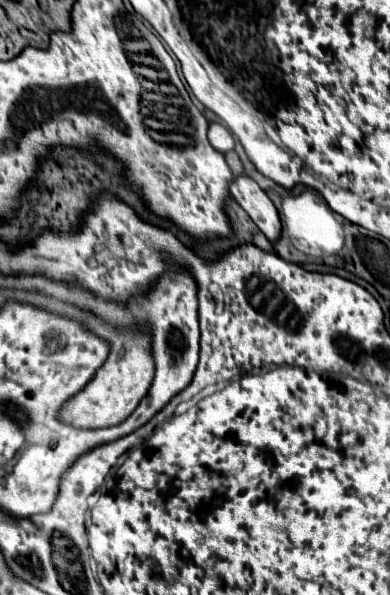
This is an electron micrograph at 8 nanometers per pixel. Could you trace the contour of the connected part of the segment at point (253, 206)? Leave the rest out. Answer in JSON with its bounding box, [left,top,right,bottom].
[229,175,281,241]

